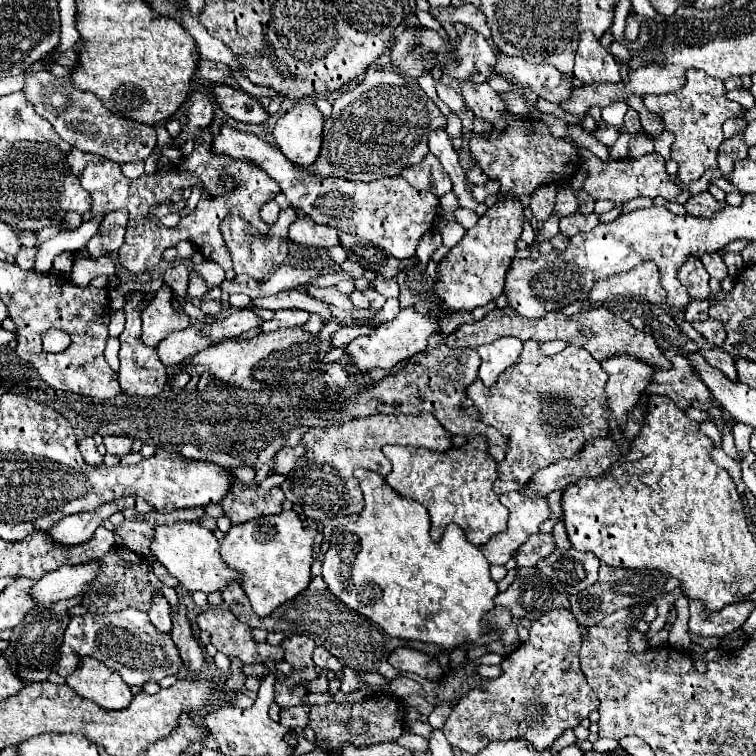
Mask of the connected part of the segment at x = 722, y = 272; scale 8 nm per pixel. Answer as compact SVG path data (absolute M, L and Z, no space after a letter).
M714 252L714 254L704 254L704 256L702 256L702 264L704 264L706 272L708 272L712 278L716 278L716 280L724 280L724 278L728 276L728 268L726 268L726 264L724 264L724 260L722 260L722 256L720 256L718 252Z

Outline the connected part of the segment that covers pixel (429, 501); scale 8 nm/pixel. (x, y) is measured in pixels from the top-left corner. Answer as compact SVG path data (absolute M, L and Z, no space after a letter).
M476 436L464 446L454 446L446 452L432 452L412 446L384 446L382 452L392 462L392 472L386 476L386 482L396 492L420 502L428 510L432 522L430 536L436 542L450 522L464 528L466 538L474 546L480 546L488 542L490 536L506 530L508 508L504 508L492 492L498 478L498 464L490 456L488 440L484 436Z

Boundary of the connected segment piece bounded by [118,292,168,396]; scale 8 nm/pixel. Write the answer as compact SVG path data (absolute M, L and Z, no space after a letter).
M140 292L128 294L128 300L124 304L126 328L118 336L118 340L120 340L120 374L118 374L118 382L120 382L122 394L126 394L126 396L158 396L166 388L168 374L166 374L164 364L160 364L156 350L144 346L138 340L140 338L140 314L142 314L144 308L148 308L148 304L150 304L150 300L146 298L146 294L140 294Z

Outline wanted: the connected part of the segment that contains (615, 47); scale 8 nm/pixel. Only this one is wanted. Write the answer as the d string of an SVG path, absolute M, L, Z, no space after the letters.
M614 41L608 48L608 51L612 54L614 59L621 64L625 64L628 66L628 60L630 60L630 56L632 56L632 50L626 49L622 44L618 41Z

